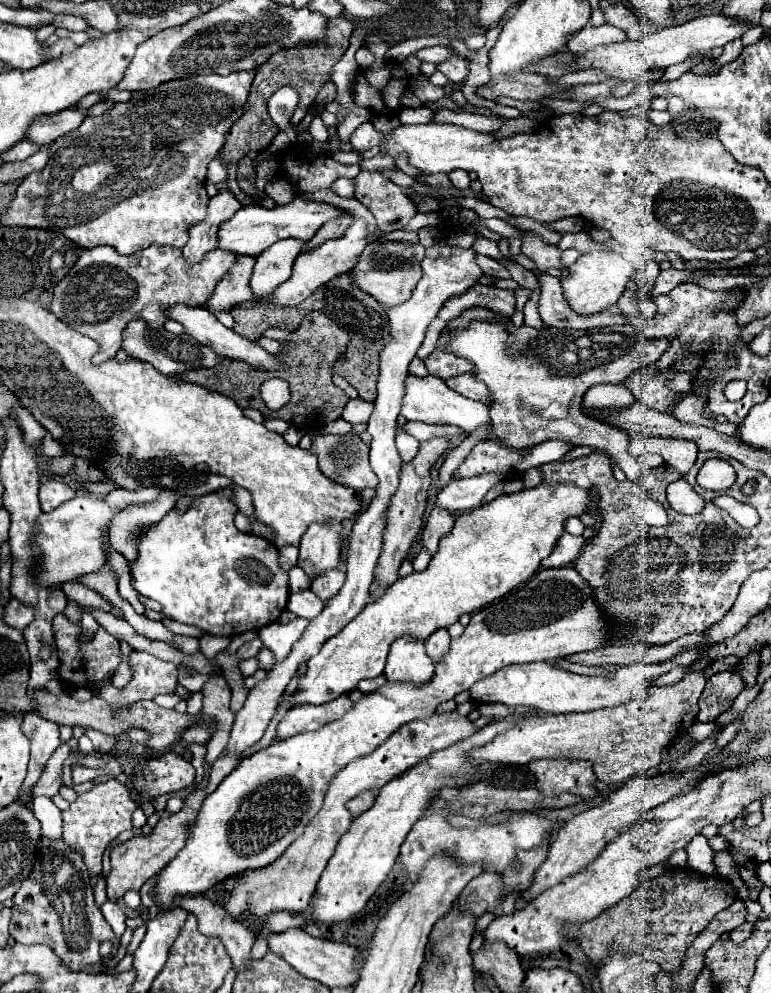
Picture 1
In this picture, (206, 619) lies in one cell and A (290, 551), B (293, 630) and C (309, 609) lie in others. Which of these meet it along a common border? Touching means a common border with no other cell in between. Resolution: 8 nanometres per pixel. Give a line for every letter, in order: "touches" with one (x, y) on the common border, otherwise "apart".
A: touches (279, 562)
B: touches (266, 625)
C: touches (287, 600)

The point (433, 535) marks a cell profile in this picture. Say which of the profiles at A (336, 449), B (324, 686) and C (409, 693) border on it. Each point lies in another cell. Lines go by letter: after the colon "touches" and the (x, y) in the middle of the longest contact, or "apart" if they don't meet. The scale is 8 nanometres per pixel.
A: apart
B: touches (444, 535)
C: apart

